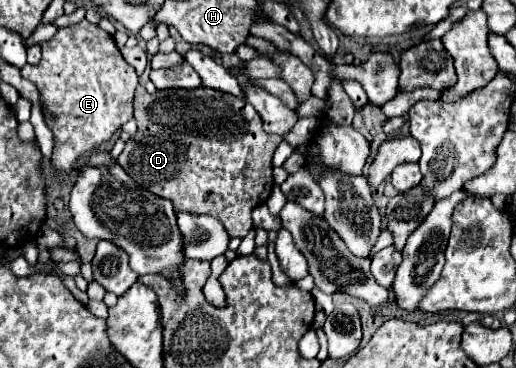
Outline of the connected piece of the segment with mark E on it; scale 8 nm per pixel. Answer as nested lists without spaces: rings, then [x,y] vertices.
[[[86,19],[74,27],[58,29],[58,33],[42,43],[42,59],[38,65],[24,65],[22,77],[32,81],[40,93],[40,107],[48,129],[54,133],[54,149],[50,165],[58,171],[56,181],[70,179],[78,159],[98,145],[106,143],[132,115],[132,99],[138,75],[118,51],[112,35]]]

